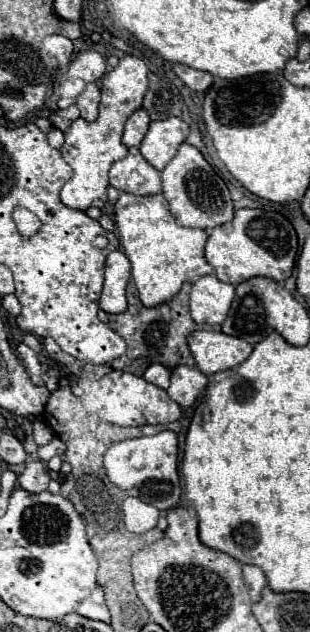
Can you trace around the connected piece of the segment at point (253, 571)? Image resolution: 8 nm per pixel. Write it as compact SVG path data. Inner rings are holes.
M243 565L243 579L245 579L245 585L249 589L251 599L259 601L261 599L261 589L267 583L265 573L257 565Z

